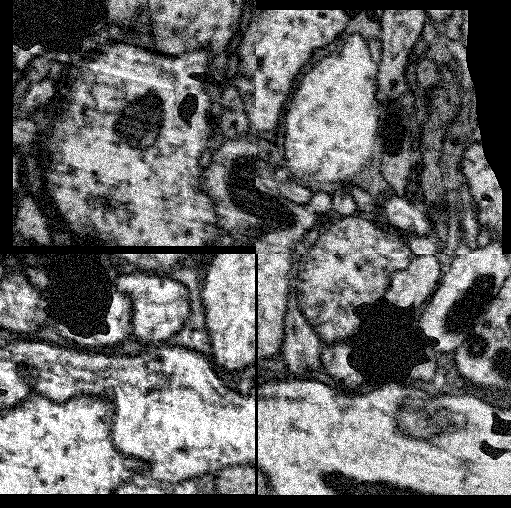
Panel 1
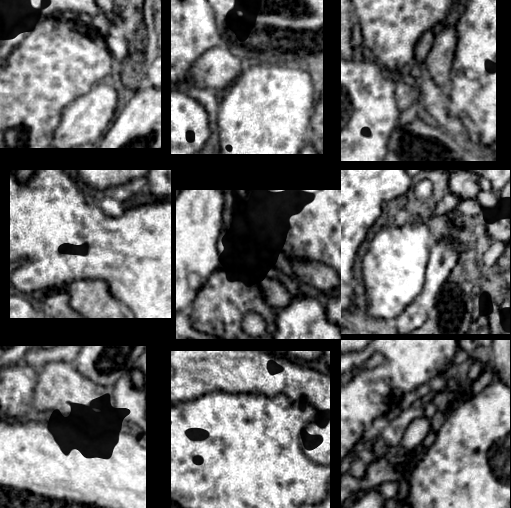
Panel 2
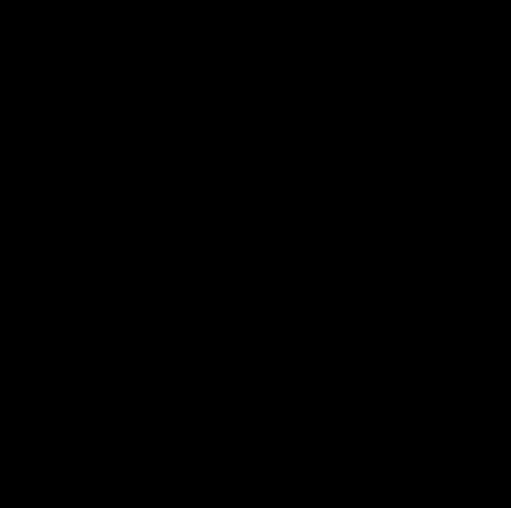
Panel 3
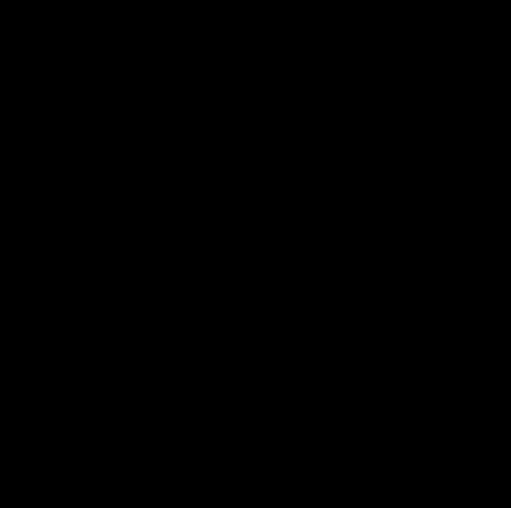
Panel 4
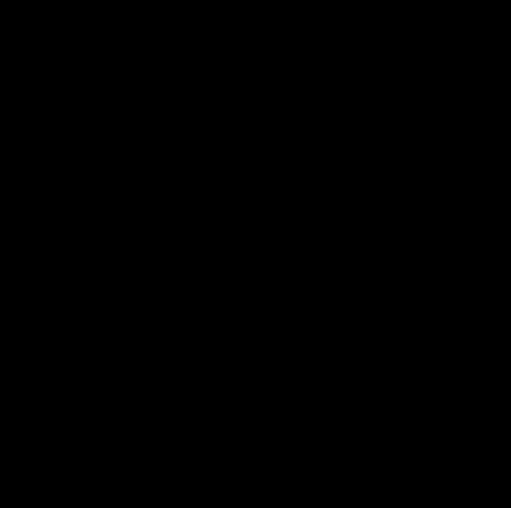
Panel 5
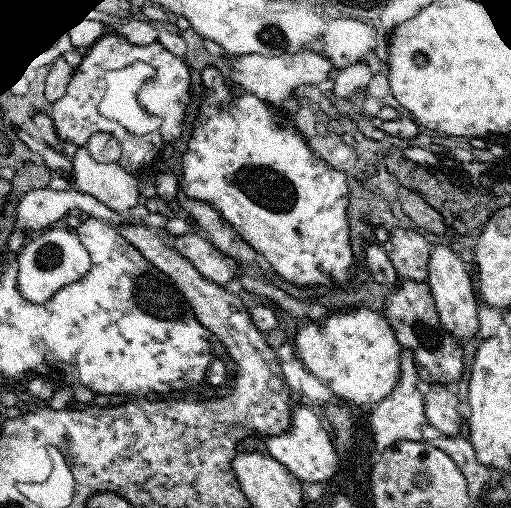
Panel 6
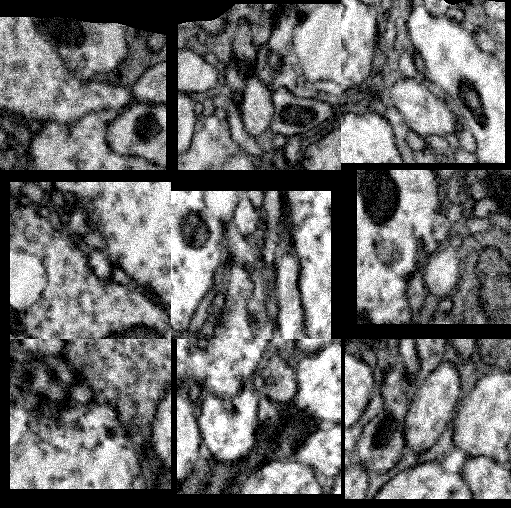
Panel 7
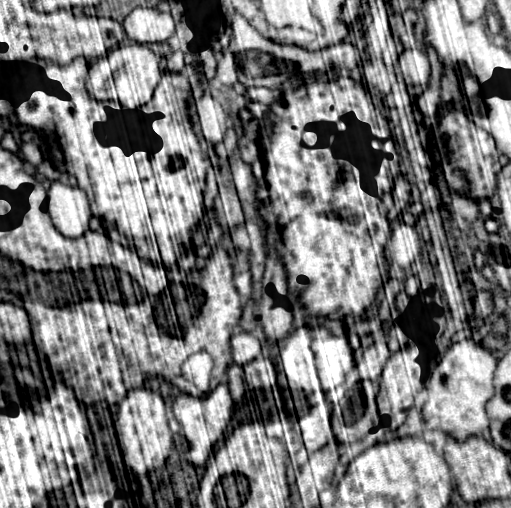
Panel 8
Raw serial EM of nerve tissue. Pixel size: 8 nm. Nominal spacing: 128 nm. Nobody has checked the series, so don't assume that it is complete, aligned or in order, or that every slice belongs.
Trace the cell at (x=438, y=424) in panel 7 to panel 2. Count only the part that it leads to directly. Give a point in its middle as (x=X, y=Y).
(x=87, y=119)

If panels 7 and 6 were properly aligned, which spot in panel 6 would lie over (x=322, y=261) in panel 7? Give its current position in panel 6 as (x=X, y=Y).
(x=270, y=241)

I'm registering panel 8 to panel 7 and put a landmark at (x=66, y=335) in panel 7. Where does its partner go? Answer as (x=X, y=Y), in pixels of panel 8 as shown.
(x=36, y=277)

